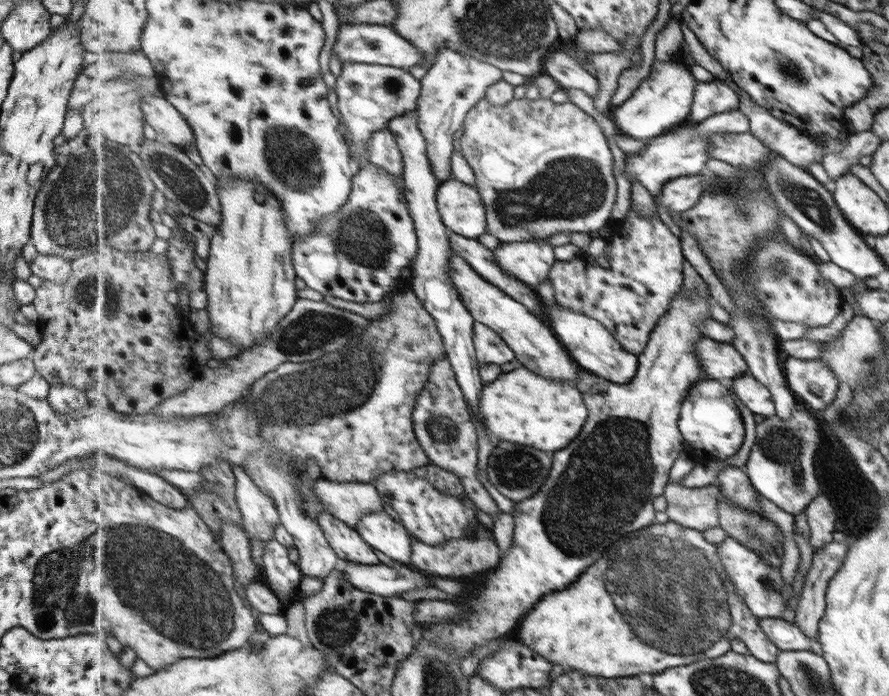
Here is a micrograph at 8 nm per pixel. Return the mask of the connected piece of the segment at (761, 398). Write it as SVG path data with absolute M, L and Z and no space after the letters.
M745 374L730 382L738 399L753 413L764 418L774 414L774 405L767 388L759 384L753 374Z

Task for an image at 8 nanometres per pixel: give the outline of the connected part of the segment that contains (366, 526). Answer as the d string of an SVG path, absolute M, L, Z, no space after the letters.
M379 511L366 514L354 528L359 531L359 534L362 535L375 550L383 552L393 561L405 563L406 565L409 565L412 561L411 534L401 521L397 522L397 520L391 518L387 512Z

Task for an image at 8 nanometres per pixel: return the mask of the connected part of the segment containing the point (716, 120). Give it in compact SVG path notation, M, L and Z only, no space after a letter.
M740 108L731 112L714 114L698 123L696 128L678 126L675 130L652 138L642 151L633 156L626 155L624 173L631 184L633 180L638 180L647 190L650 190L654 198L657 198L664 186L675 178L706 172L705 164L711 159L708 147L709 135L713 133L749 133L751 127L750 118Z

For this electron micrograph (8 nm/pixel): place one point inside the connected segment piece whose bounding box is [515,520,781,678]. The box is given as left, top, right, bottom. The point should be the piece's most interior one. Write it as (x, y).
(665, 590)

